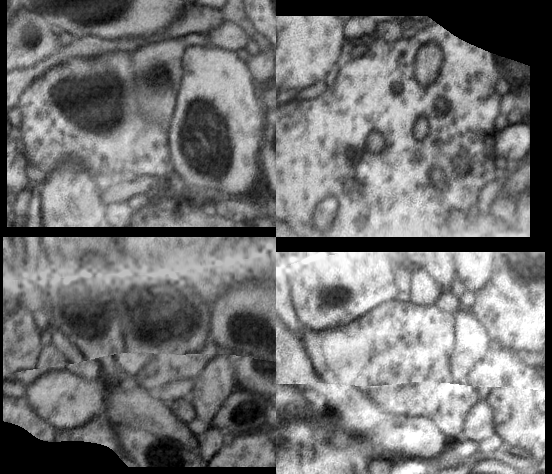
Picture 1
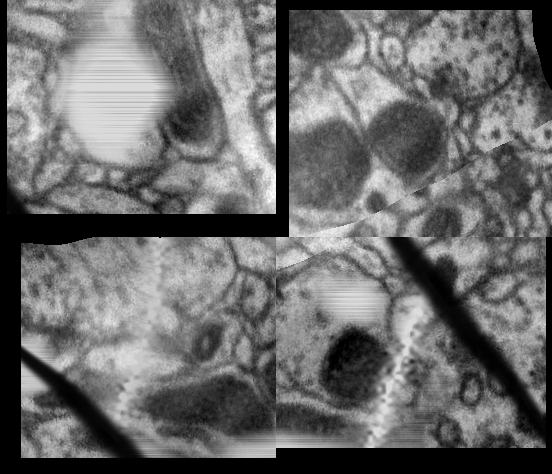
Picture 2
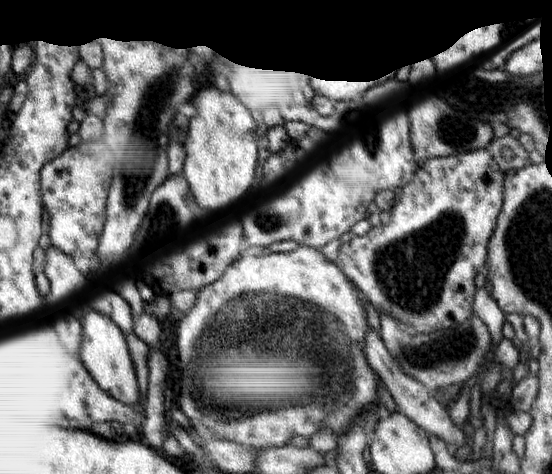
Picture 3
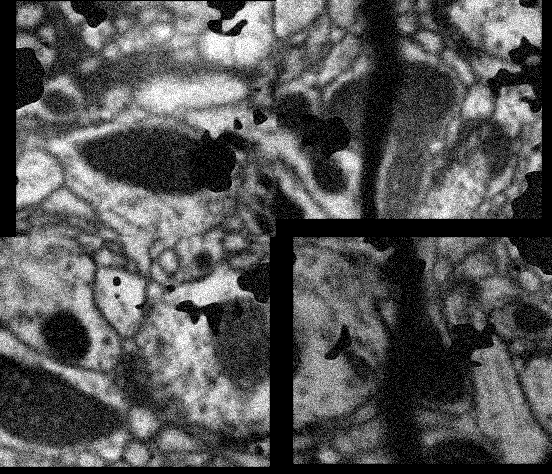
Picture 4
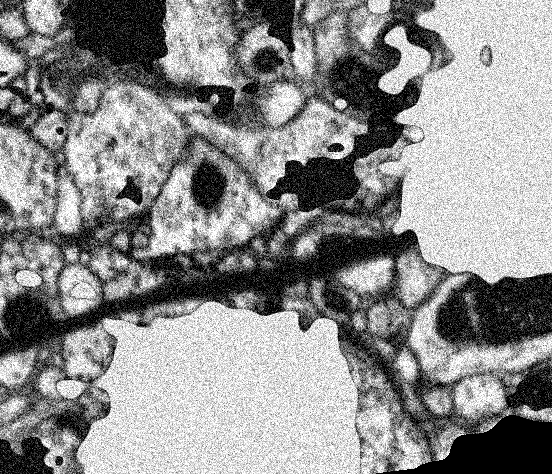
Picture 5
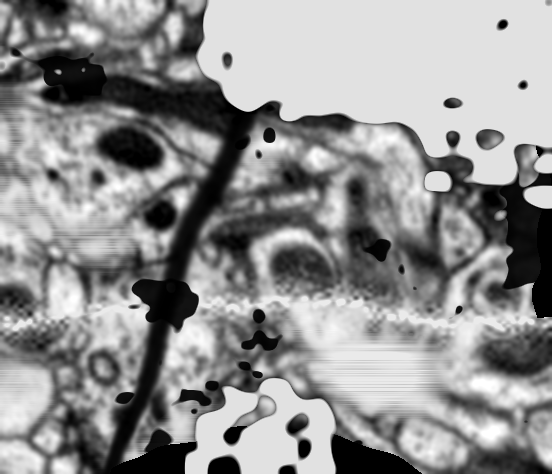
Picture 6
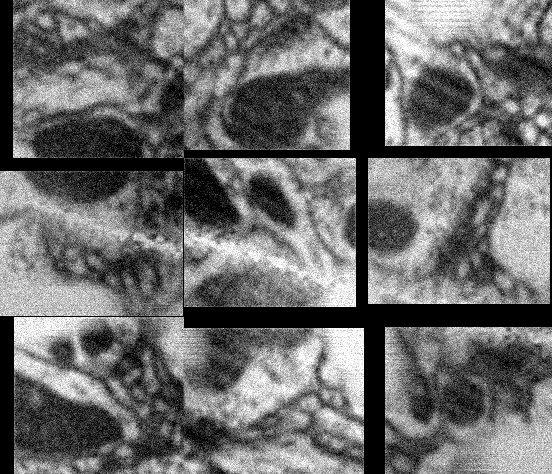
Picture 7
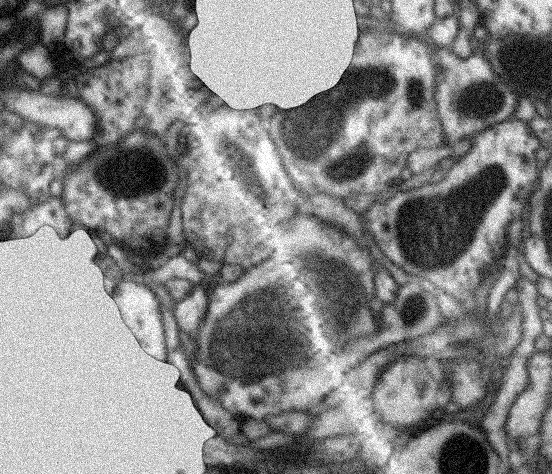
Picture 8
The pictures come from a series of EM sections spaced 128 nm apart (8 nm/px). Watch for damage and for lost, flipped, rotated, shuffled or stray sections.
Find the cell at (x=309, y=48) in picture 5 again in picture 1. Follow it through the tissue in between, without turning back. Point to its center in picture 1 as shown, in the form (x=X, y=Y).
(x=216, y=380)

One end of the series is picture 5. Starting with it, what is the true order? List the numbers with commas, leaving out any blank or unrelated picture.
5, 1, 6, 2, 4, 7, 8, 3

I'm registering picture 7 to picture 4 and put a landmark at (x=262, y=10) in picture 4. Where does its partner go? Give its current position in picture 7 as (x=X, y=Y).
(x=181, y=1)

